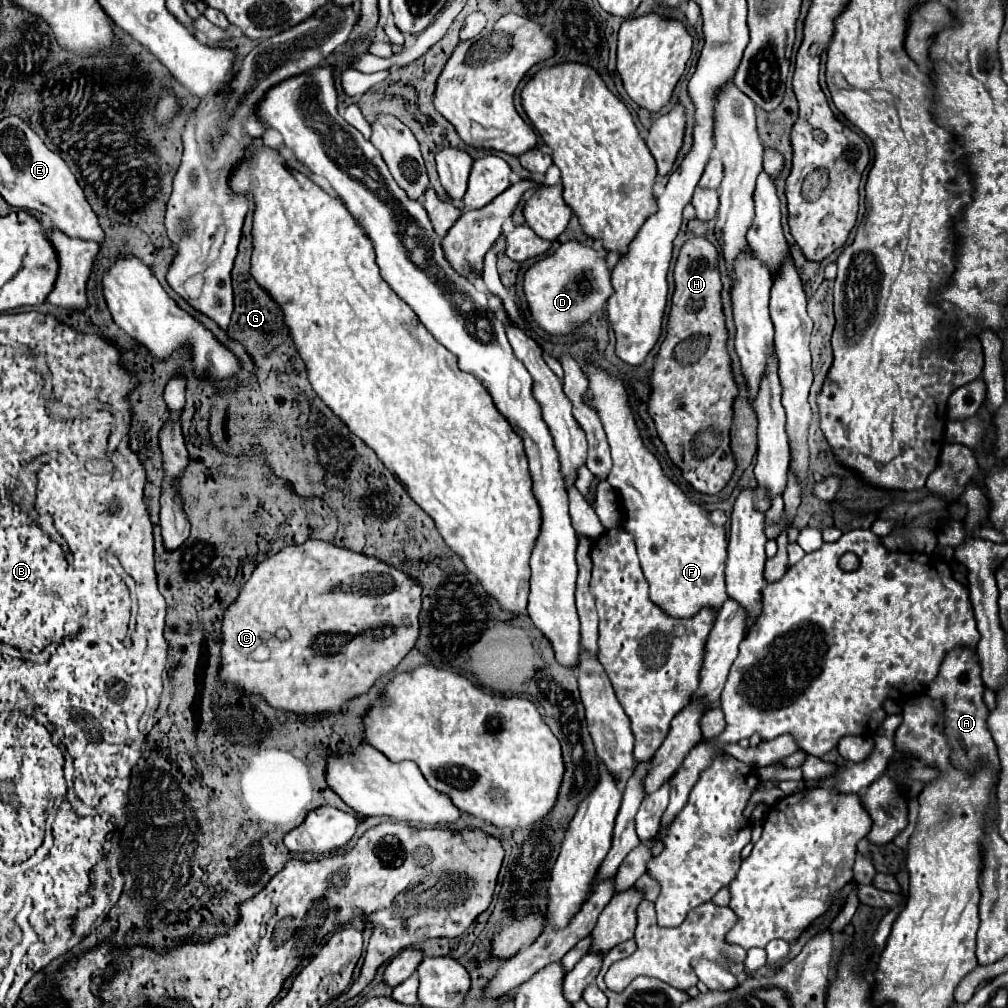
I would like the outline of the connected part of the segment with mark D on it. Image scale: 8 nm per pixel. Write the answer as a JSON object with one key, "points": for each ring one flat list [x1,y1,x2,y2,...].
{"points":[[567,241,555,251,555,255,537,261,525,273,523,289,533,319,547,333,575,331,593,313,601,311,613,293,611,273,605,267,605,259,601,259,593,247,581,245,579,241]]}

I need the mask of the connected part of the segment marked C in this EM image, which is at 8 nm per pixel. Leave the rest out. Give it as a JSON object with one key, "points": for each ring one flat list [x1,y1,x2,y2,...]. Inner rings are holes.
{"points":[[309,539,307,543,299,547,285,547,277,555,267,557,257,565,251,579,241,589,237,601,227,609,223,619,223,645,221,645,221,659,223,667,219,671,219,679,227,681,227,685,241,687,243,693,257,693,267,699,271,707,287,709,295,713,333,713,337,711,345,701,365,693,381,675,393,671,399,661,413,649,419,637,419,613,421,613,421,585,417,585,415,579,401,573,399,569,393,569,391,565,385,565,383,561,377,561,377,557,369,557,363,553,353,553,349,549,337,547,327,541]]}

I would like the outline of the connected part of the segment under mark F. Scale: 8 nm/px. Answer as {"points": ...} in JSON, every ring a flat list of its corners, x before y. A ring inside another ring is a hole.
{"points":[[595,363,585,365,585,377,589,381,585,401,597,411,611,445,613,467,607,483,613,487,617,505,625,515,623,529,635,539,641,569,649,583,649,599,675,619,695,617,705,607,719,611,721,603,727,601,723,575,727,559,725,527,711,523,709,511,691,503,685,493,665,477,659,459,643,445,629,407,625,383]]}

